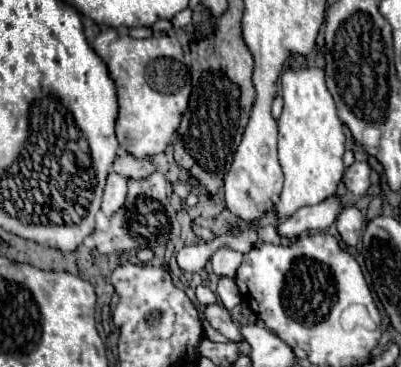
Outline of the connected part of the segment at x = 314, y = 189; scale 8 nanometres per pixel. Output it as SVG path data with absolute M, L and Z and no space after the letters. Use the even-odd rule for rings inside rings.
M300 68L300 70L286 70L282 74L282 98L284 110L278 118L278 158L284 172L284 190L276 204L276 224L282 224L286 218L294 216L298 208L312 206L322 202L324 198L332 196L342 180L344 174L344 124L338 118L336 104L324 84L324 72L318 68Z

